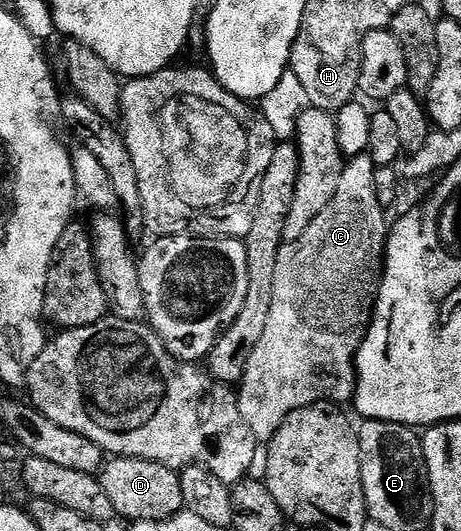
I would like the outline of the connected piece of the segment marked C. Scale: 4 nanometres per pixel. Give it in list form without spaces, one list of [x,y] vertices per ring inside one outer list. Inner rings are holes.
[[[369,154],[365,156],[351,156],[347,159],[346,168],[340,174],[340,183],[336,188],[336,198],[328,202],[328,206],[316,218],[312,218],[312,226],[304,230],[298,240],[285,241],[280,250],[280,258],[276,258],[276,282],[272,282],[272,310],[268,310],[268,326],[264,326],[264,338],[260,338],[260,346],[252,350],[252,358],[248,358],[248,366],[244,370],[242,383],[237,385],[238,409],[248,422],[248,430],[259,442],[268,442],[280,430],[284,418],[301,408],[313,404],[328,403],[346,406],[353,401],[354,391],[358,385],[358,370],[356,361],[358,351],[370,329],[370,319],[374,317],[374,304],[378,301],[378,285],[382,282],[382,269],[386,263],[386,238],[388,235],[387,209],[380,206],[376,198],[376,182],[374,181],[375,164]]]

